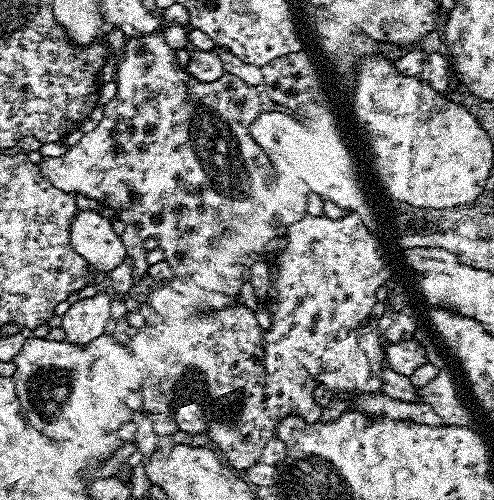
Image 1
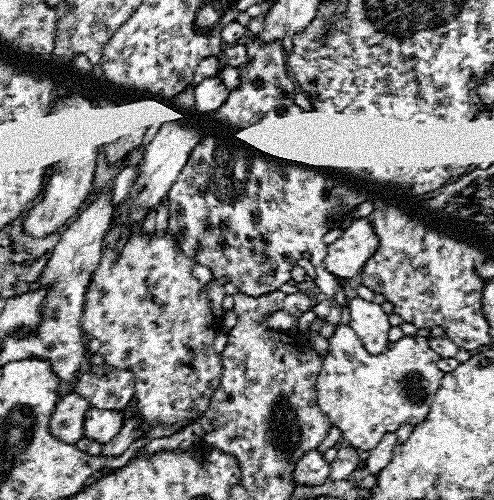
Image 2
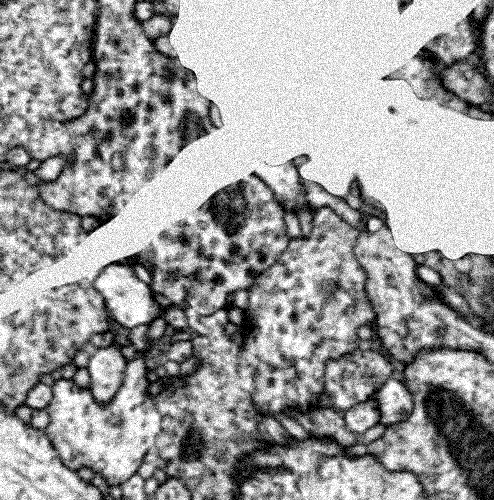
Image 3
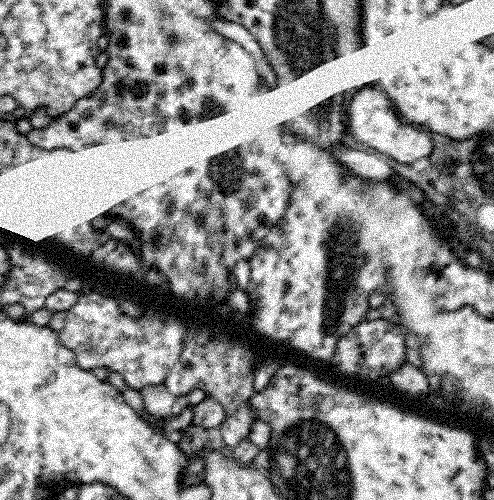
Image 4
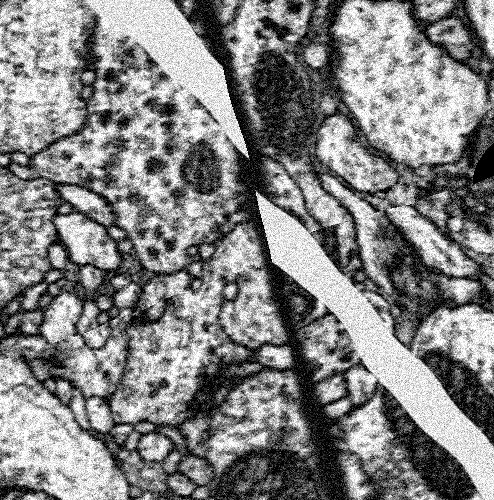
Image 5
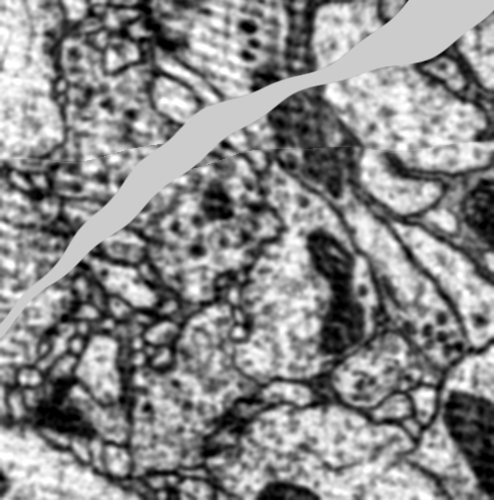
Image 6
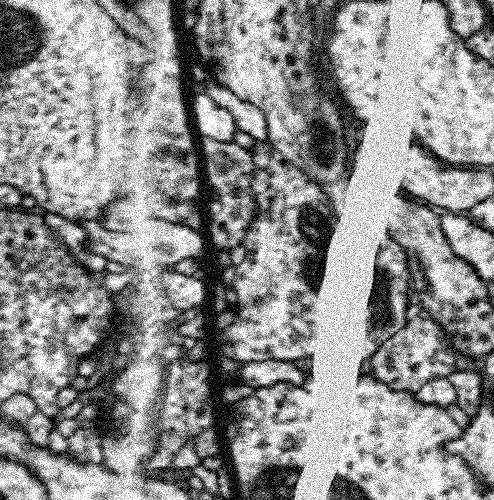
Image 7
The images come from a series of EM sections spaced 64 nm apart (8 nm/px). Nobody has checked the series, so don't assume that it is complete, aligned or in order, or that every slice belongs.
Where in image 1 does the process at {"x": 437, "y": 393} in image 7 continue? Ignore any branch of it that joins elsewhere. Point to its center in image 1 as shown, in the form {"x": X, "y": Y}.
{"x": 405, "y": 358}

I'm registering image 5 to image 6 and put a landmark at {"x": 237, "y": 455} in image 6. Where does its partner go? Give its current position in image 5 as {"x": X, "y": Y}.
{"x": 209, "y": 416}

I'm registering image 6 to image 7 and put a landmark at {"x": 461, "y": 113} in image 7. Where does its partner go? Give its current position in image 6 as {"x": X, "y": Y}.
{"x": 404, "y": 125}

